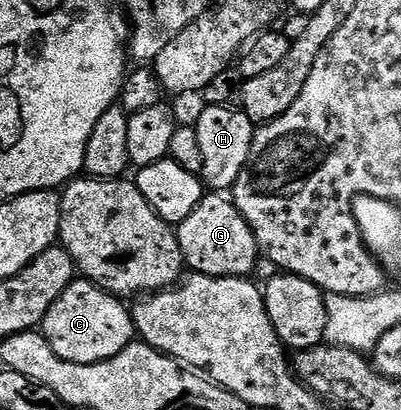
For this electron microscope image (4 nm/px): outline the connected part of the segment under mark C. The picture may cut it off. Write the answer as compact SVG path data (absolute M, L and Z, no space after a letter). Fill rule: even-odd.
M78 278L52 302L52 310L42 319L40 331L52 350L68 362L104 362L123 352L136 336L131 309L122 304L125 303L119 297L99 288L97 283Z

